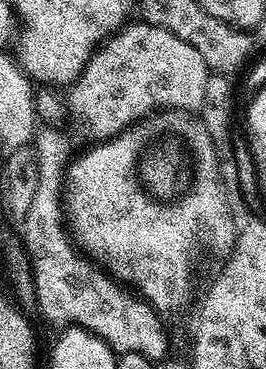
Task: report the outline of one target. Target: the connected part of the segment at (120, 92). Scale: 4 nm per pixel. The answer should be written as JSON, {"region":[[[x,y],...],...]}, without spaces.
{"region":[[[134,20],[106,39],[105,43],[95,50],[94,55],[82,70],[82,75],[69,87],[68,114],[71,114],[94,140],[113,138],[114,135],[147,118],[149,114],[160,110],[188,110],[198,112],[204,100],[204,84],[208,84],[212,73],[204,64],[204,56],[192,48],[180,36],[172,36],[168,28]]]}

